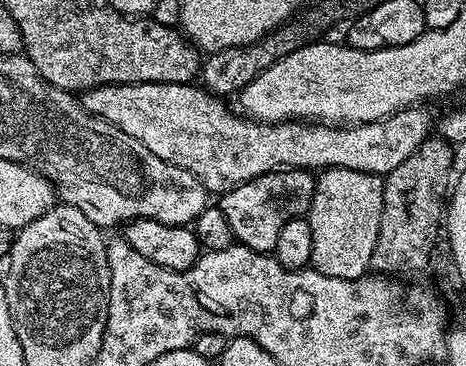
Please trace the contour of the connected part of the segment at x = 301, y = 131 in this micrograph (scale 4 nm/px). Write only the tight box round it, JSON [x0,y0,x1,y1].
[80,82,432,196]

